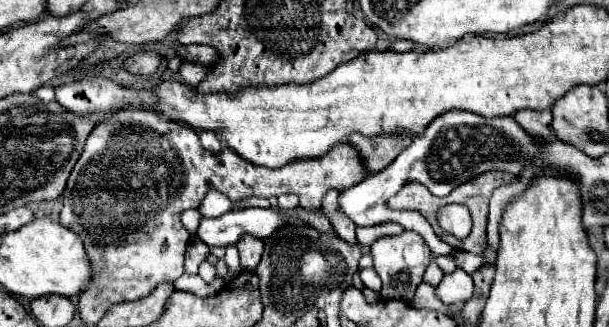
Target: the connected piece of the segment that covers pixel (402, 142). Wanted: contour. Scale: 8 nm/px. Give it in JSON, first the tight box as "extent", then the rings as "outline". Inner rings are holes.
{"extent":[349,133,413,173],"outline":[[[361,133],[349,135],[349,143],[365,159],[365,167],[369,173],[385,169],[411,141],[413,135],[375,135],[373,139],[365,139],[365,135]]]}

